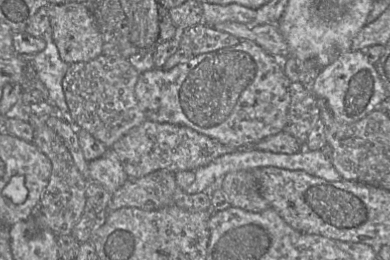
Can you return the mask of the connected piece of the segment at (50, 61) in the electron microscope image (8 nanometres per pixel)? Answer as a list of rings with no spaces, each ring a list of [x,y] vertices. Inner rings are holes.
[[[51,27],[43,35],[46,46],[45,49],[33,56],[21,56],[31,63],[39,80],[48,90],[51,104],[59,110],[60,117],[68,122],[74,130],[81,129],[75,125],[75,121],[66,103],[62,81],[69,68],[69,64],[64,62],[59,55],[57,46],[53,41]]]

